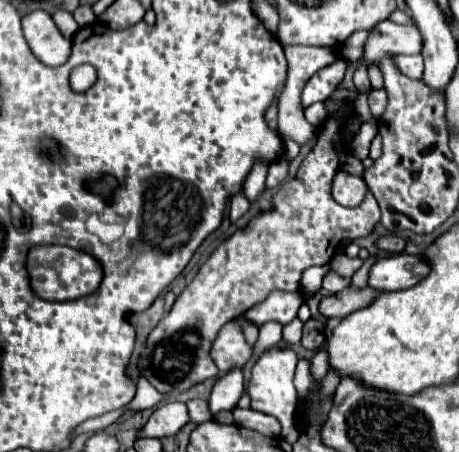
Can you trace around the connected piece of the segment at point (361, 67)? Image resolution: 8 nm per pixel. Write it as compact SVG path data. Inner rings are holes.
M383 19L379 25L369 29L369 37L363 47L363 59L359 61L355 75L353 75L355 87L361 93L371 91L367 67L371 63L375 63L377 59L383 59L385 55L393 55L393 53L411 55L411 53L419 53L419 51L421 51L421 35L419 35L415 23L413 25L397 25L389 19Z

